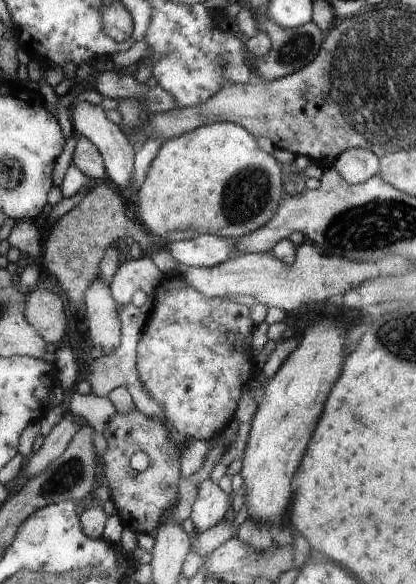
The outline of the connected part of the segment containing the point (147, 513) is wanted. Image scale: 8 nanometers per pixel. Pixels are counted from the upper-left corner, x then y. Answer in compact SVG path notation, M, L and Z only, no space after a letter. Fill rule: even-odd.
M136 408L128 414L116 414L111 419L104 435L109 443L109 450L100 457L100 461L102 473L107 478L107 485L112 495L111 500L116 505L117 513L130 530L155 536L166 511L178 499L177 487L182 476L180 473L182 469L180 469L180 453L173 443L176 436L171 433L171 438L168 439L168 431L160 420L147 416ZM138 451L143 451L148 455L149 465L134 477L129 469L130 459Z

